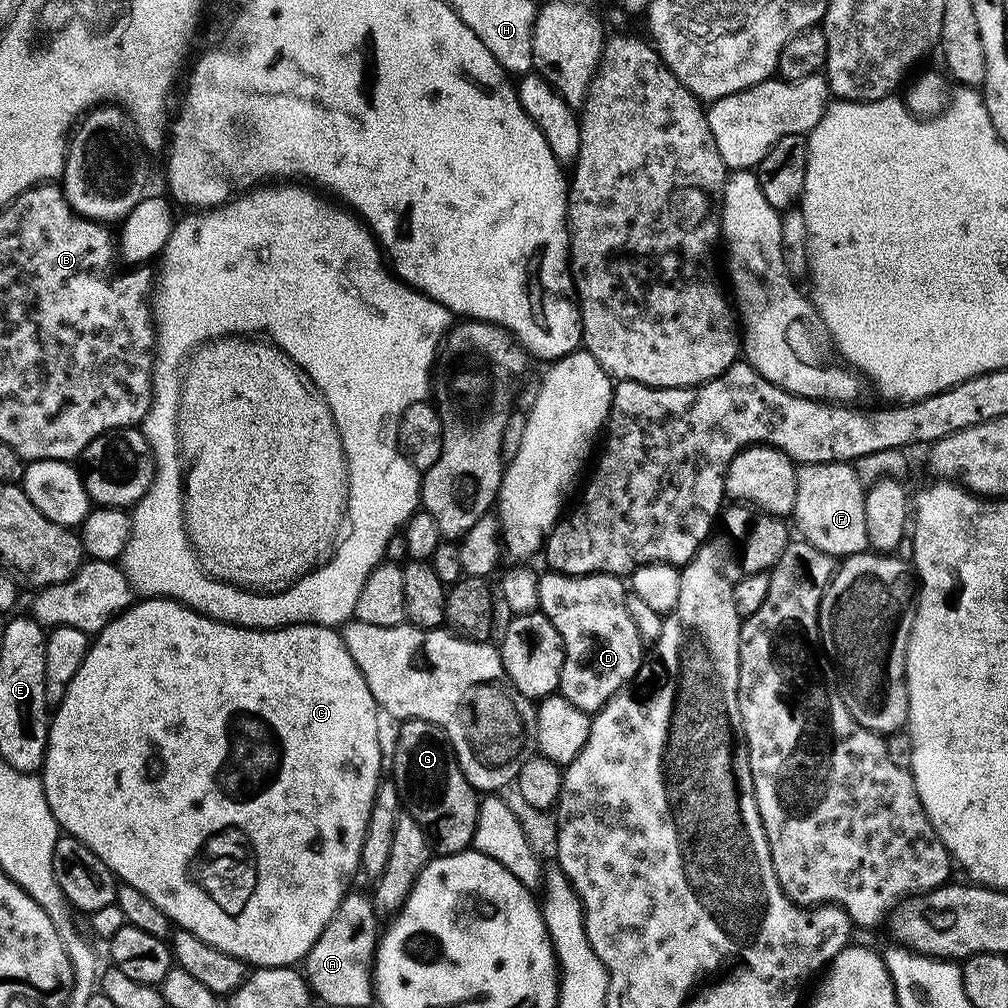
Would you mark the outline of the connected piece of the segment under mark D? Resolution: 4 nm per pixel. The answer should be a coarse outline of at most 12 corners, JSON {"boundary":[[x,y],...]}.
{"boundary":[[609,572],[536,582],[562,638],[559,695],[595,714],[646,645]]}

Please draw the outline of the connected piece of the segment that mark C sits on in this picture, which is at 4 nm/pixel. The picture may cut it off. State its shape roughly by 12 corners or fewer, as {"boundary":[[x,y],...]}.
{"boundary":[[140,598],[48,726],[57,825],[303,961],[381,713],[339,631]]}

